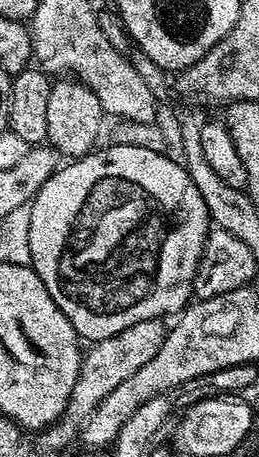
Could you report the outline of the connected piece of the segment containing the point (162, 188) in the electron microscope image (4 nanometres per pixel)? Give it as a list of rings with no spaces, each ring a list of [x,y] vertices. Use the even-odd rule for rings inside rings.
[[[106,145],[106,148],[95,149],[81,159],[76,159],[59,166],[58,172],[38,190],[29,204],[32,213],[32,225],[30,226],[30,261],[35,273],[44,281],[52,301],[72,321],[76,333],[83,340],[97,341],[104,337],[112,337],[120,333],[120,329],[128,329],[128,325],[136,325],[136,321],[148,321],[149,319],[162,319],[170,315],[174,317],[179,314],[191,302],[194,289],[194,278],[198,262],[202,256],[202,250],[206,244],[206,236],[212,230],[212,222],[209,211],[205,207],[205,201],[200,192],[193,184],[192,177],[176,158],[169,159],[169,154],[152,149],[136,149],[132,145]]]

